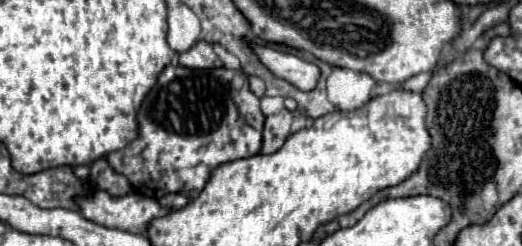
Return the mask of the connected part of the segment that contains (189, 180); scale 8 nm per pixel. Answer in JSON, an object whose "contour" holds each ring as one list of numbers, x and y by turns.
{"contour":[[181,65,167,67,137,113,137,139,125,149,109,153,107,161,117,173,125,175,141,195,159,199,167,193,181,191,189,199,195,199,217,165,251,157,261,151,265,117,261,109,245,113,239,111,231,89,231,81,237,71,229,71,225,67,207,71,187,69]]}

